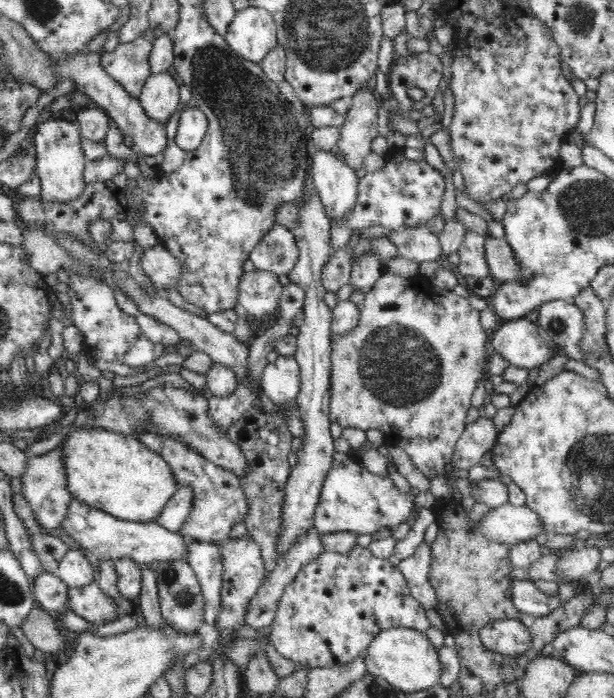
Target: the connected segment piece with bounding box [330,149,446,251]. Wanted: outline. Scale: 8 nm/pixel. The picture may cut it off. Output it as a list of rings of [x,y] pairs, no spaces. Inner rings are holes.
[[[390,149],[394,154],[386,154],[386,166],[378,172],[361,173],[358,180],[358,198],[354,208],[344,216],[342,222],[331,222],[330,245],[332,251],[348,244],[350,236],[359,230],[380,224],[387,232],[410,226],[422,227],[440,211],[440,204],[446,192],[444,176],[437,169],[426,167],[420,161],[407,159],[402,149]],[[394,155],[403,155],[404,160],[397,164]]]

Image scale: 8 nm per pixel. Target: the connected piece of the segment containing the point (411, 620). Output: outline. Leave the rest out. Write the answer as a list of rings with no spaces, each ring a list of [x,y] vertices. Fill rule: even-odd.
[[[359,545],[345,554],[323,552],[302,566],[278,601],[278,610],[271,626],[270,642],[276,651],[284,658],[310,669],[333,667],[354,660],[366,653],[374,636],[381,631],[403,627],[424,632],[431,628],[425,608],[412,596],[400,568],[392,566],[388,559],[372,555],[368,547]]]

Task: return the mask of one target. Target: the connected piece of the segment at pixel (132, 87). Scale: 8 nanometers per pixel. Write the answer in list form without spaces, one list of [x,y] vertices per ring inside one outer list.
[[[149,28],[141,38],[120,43],[113,53],[101,54],[106,73],[134,98],[139,98],[146,80],[152,75],[149,56],[155,40],[155,33]]]

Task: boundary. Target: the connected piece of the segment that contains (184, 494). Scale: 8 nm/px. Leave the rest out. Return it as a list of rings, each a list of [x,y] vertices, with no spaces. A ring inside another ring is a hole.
[[[182,487],[168,500],[158,516],[157,524],[173,532],[182,532],[182,524],[186,522],[194,504],[192,487]]]

